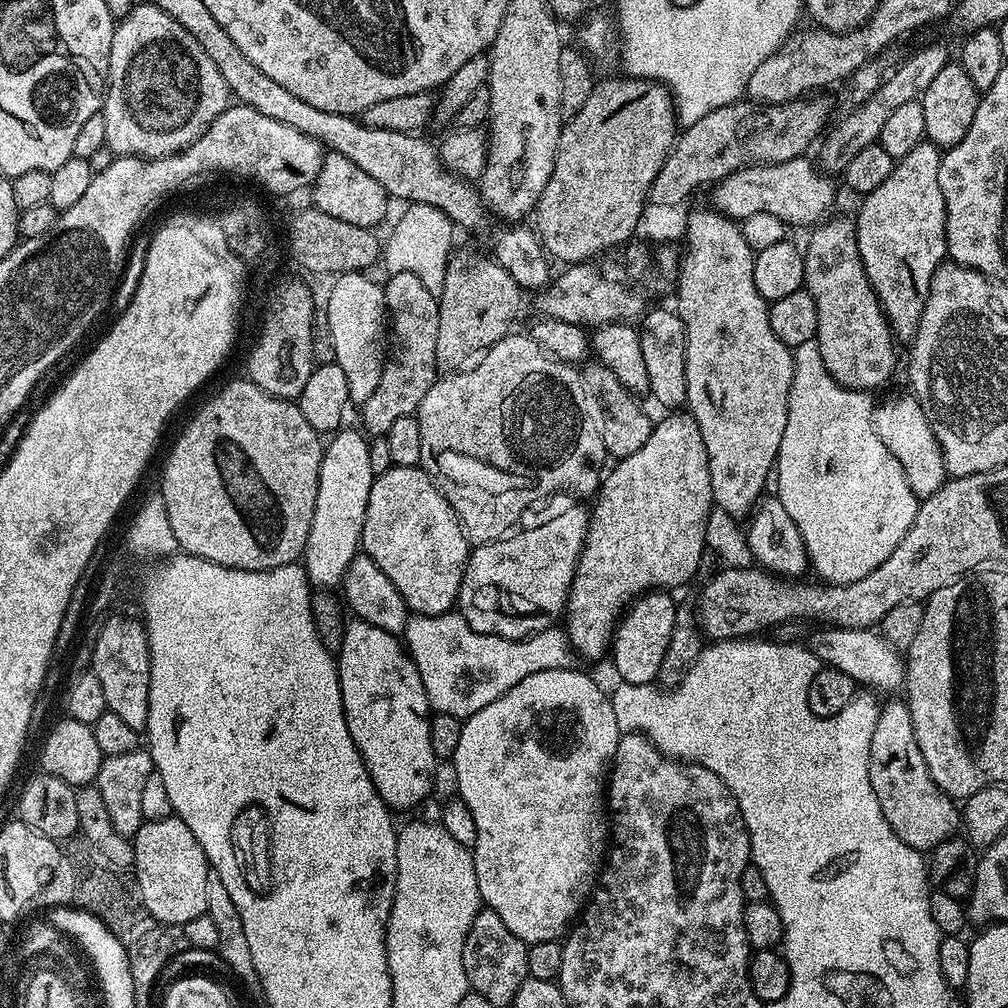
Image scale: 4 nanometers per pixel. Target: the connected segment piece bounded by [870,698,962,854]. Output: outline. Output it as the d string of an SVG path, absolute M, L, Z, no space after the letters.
M900 698L889 699L892 701L879 709L876 718L874 738L870 742L870 786L874 786L878 806L882 806L886 822L890 822L890 830L894 830L906 846L928 854L943 840L951 840L957 835L962 824L962 812L957 801L932 781L922 750L918 750L918 742L914 738L908 705L903 699L896 699Z

